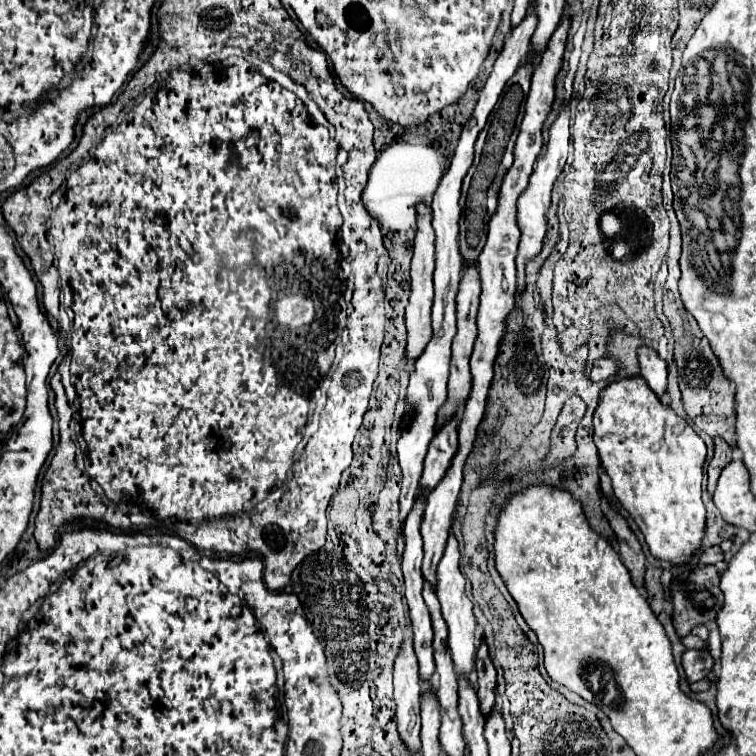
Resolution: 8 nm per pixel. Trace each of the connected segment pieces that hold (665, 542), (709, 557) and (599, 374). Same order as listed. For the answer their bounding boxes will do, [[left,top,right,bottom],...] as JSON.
[[594,346,706,564],[700,546,724,564],[590,358,618,382]]

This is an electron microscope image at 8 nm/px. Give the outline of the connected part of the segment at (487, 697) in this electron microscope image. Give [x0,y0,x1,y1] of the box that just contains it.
[476,642,496,716]

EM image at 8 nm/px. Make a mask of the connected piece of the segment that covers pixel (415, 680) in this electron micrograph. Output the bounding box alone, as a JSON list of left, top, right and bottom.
[394,638,420,752]

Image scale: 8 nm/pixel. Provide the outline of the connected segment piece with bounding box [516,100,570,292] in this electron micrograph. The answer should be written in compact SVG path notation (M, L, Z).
M564 100L562 110L558 114L558 118L552 122L550 130L548 130L548 144L546 144L546 154L542 156L540 162L534 164L534 172L530 176L530 184L524 190L524 194L520 194L518 198L518 226L522 230L520 236L520 248L518 248L518 258L516 258L516 266L518 266L518 288L520 292L524 290L524 262L528 258L534 258L540 250L542 250L542 242L546 236L546 212L550 206L550 194L552 194L552 186L556 182L556 178L560 176L564 162L566 162L566 154L568 154L568 140L570 140L570 132L568 132L568 104Z

